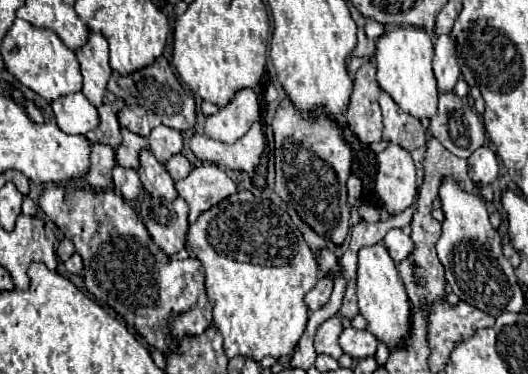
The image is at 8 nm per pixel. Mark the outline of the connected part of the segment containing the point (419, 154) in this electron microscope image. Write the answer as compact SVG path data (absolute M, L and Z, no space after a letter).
M421 146L421 148L411 152L411 156L415 160L415 166L417 166L417 188L423 186L423 158L425 158L425 152L427 152L427 146Z

